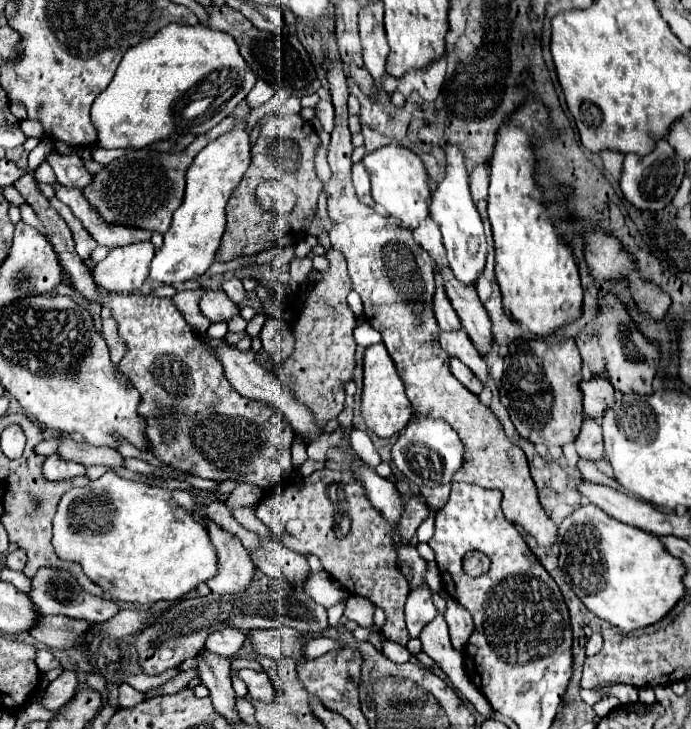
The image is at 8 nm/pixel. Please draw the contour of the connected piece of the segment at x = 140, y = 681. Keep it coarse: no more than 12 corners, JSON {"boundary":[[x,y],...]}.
{"boundary":[[178,669],[166,673],[124,673],[124,681],[148,693],[152,687],[172,679]]}

